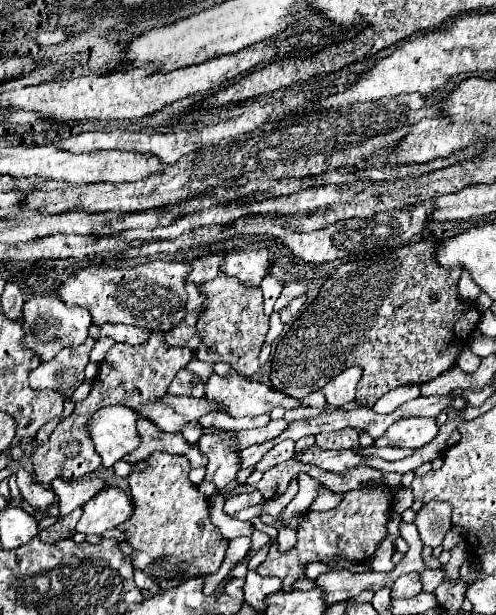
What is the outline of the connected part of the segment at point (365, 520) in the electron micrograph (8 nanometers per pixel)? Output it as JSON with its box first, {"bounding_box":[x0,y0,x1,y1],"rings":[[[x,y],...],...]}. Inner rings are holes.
{"bounding_box":[257,484,393,590],"rings":[[[379,484],[371,488],[351,490],[343,494],[343,502],[329,512],[309,512],[297,530],[297,546],[289,552],[279,552],[277,544],[271,546],[267,560],[257,568],[261,576],[277,576],[283,582],[283,590],[293,590],[297,578],[305,578],[303,566],[311,562],[327,562],[337,554],[345,554],[351,562],[365,562],[373,556],[377,546],[387,536],[387,522],[391,514],[393,492],[389,486]]]}

